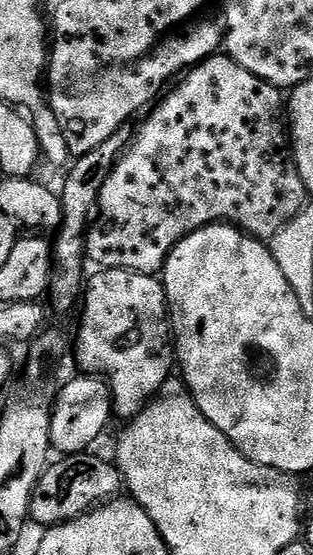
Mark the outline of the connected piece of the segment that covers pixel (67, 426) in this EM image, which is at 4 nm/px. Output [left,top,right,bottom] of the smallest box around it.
[50,374,112,456]

